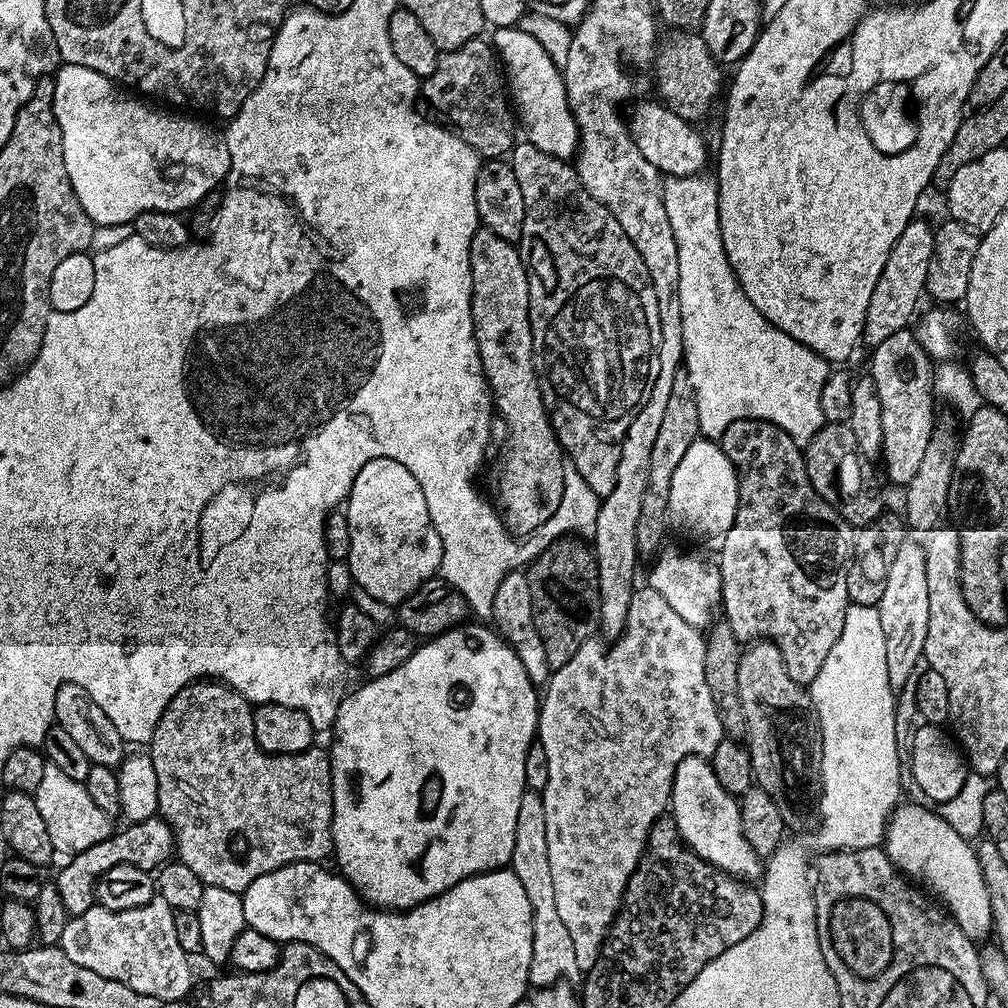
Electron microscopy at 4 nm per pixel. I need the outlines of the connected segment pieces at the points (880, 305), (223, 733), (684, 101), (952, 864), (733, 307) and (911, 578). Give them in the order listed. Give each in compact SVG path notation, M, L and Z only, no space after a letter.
M912 219L906 230L898 234L898 242L894 242L890 250L890 258L886 258L886 266L882 266L882 274L878 274L874 294L870 294L870 306L866 306L863 338L863 343L868 344L869 349L877 348L882 342L886 342L890 334L909 327L917 315L916 307L920 304L920 295L922 297L925 295L926 274L930 270L930 258L934 258L936 233L933 225L930 226L920 219Z
M211 678L203 680L195 680L193 684L188 684L182 690L178 690L178 694L174 694L174 698L170 698L170 706L166 706L166 710L162 710L162 718L158 718L158 726L152 735L152 743L150 745L150 755L154 762L154 775L158 778L158 806L160 807L159 815L164 821L172 827L172 835L174 837L174 856L177 861L186 866L190 866L190 870L194 870L194 874L198 874L198 878L202 878L202 882L209 888L221 888L222 890L230 890L231 892L243 893L250 886L250 882L254 882L254 878L262 878L262 874L270 874L270 870L278 870L287 864L294 862L324 862L333 855L332 850L332 815L334 814L334 806L332 805L332 762L327 751L324 752L319 746L313 746L306 749L305 752L298 754L274 754L273 752L264 752L258 746L258 738L254 738L254 718L252 713L253 705L249 704L247 697L238 694L227 682L221 682Z
M672 30L667 33L669 36L659 41L658 47L654 52L654 61L656 60L656 92L663 104L671 112L678 114L688 124L699 125L700 120L704 120L712 112L712 107L721 99L722 93L726 88L726 72L722 65L716 61L706 50L706 42L695 31L692 30Z
M901 803L888 817L882 847L894 866L905 877L927 889L973 942L981 942L987 936L989 939L992 932L990 894L986 894L986 882L982 880L982 866L978 866L976 849L958 834L958 830L954 830L954 826L950 826L950 822L941 818L939 811L932 809L931 812L920 804Z
M697 174L695 176L669 176L664 180L664 201L666 202L666 218L670 218L670 230L674 230L674 242L678 246L678 306L682 306L682 346L684 347L684 358L682 361L683 371L687 372L690 378L690 386L694 390L694 398L698 402L698 426L700 427L700 436L709 440L719 441L720 436L726 430L726 426L730 426L730 422L735 420L765 420L774 426L778 426L782 430L786 430L786 434L790 434L790 438L794 438L794 442L801 446L807 446L814 438L814 434L818 434L818 430L823 428L826 421L822 414L822 386L826 386L826 378L830 374L829 361L823 360L821 356L814 350L810 350L806 346L802 346L802 342L798 342L794 338L790 338L790 334L786 334L782 330L778 330L778 326L774 326L762 314L758 314L758 310L754 310L754 302L750 302L750 298L746 298L746 294L742 290L742 286L738 282L738 278L734 274L734 270L730 266L730 262L726 258L726 250L722 246L722 230L718 222L718 186L715 179L708 174Z
M906 538L902 546L898 546L898 555L894 557L894 563L890 566L890 574L886 576L886 591L883 592L878 605L882 618L882 634L886 634L886 675L890 678L890 686L894 690L909 687L910 681L917 675L921 667L919 664L922 664L926 646L926 626L930 626L930 594L926 590L924 549L923 543L915 544L912 538Z

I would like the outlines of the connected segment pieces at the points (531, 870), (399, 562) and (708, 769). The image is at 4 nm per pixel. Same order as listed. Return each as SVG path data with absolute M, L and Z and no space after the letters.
M525 790L522 802L518 802L518 827L514 830L514 854L510 867L514 874L518 874L526 898L530 898L534 950L530 958L529 985L533 989L551 988L553 984L572 978L568 976L579 977L581 970L574 962L574 946L554 899L554 882L550 878L550 858L546 851L546 806L539 791Z
M376 456L366 462L349 489L346 501L346 515L350 522L350 554L347 562L353 574L354 585L366 590L379 602L398 606L418 586L433 579L439 573L442 562L442 538L434 530L430 510L426 510L426 494L422 494L420 480L414 478L406 466L394 456Z
M691 756L678 762L670 814L676 823L676 833L690 851L698 854L698 858L738 880L756 882L761 879L762 857L754 850L754 846L750 846L750 842L746 842L739 799L729 794L722 782L718 782L718 774L714 774L711 763L705 757Z

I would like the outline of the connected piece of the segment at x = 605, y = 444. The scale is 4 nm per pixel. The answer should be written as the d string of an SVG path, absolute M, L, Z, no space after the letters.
M520 142L513 147L510 153L510 163L514 170L514 178L518 178L518 186L522 190L522 202L526 206L526 214L522 222L518 247L520 257L526 270L526 278L530 282L530 326L532 327L532 357L536 374L540 377L540 392L544 396L544 405L548 408L548 414L552 418L552 429L556 431L556 437L561 449L566 453L571 467L580 475L582 482L594 490L598 497L606 497L610 490L614 490L614 478L618 474L618 458L622 454L622 446L626 430L630 422L642 410L650 390L654 386L654 378L658 366L658 342L660 341L660 327L658 326L658 298L654 298L654 286L650 282L650 274L646 270L646 262L642 262L642 254L626 238L626 230L618 226L618 218L602 206L602 202L595 200L582 186L580 179L576 177L576 169L565 160L554 158L546 154L546 150L538 150L538 146L527 142Z

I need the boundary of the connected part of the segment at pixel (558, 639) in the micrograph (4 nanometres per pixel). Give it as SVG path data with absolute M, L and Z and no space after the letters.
M556 538L531 564L526 575L534 606L534 630L538 630L538 638L542 638L549 669L555 670L566 666L566 662L578 654L580 647L597 635L600 583L596 553L583 539Z

